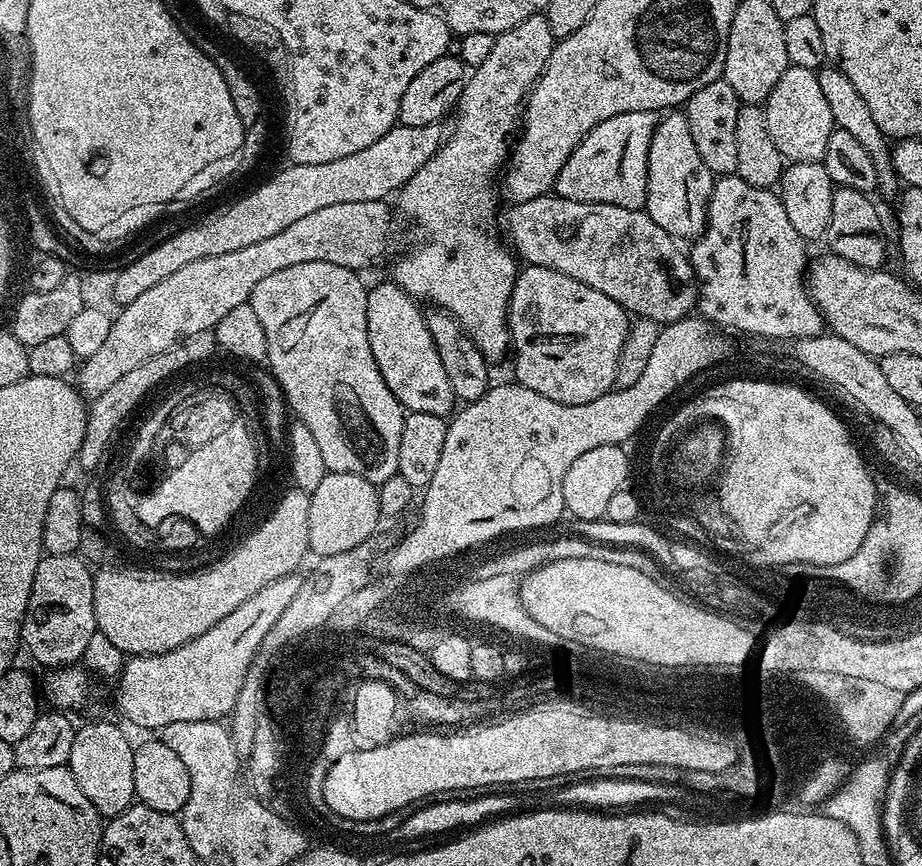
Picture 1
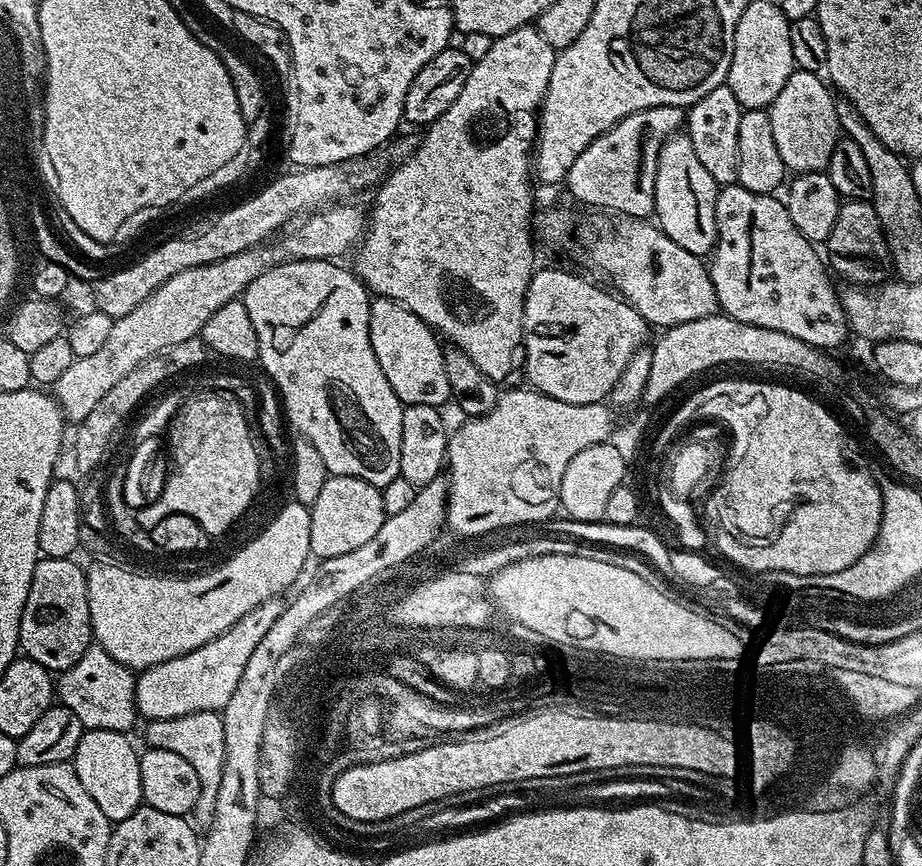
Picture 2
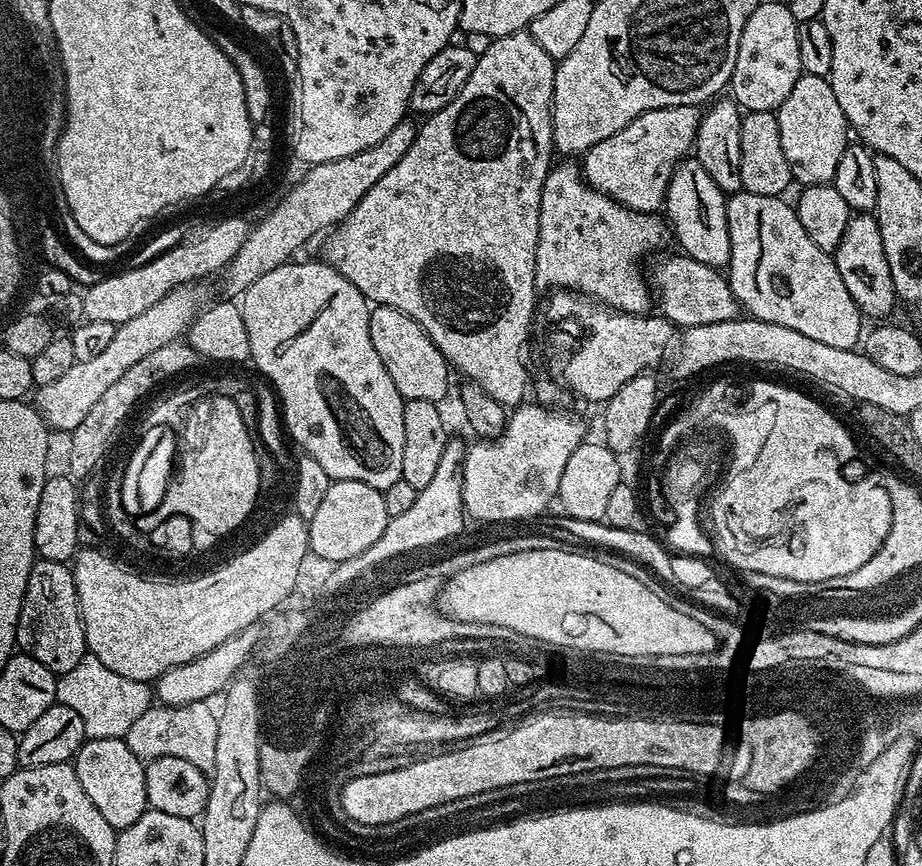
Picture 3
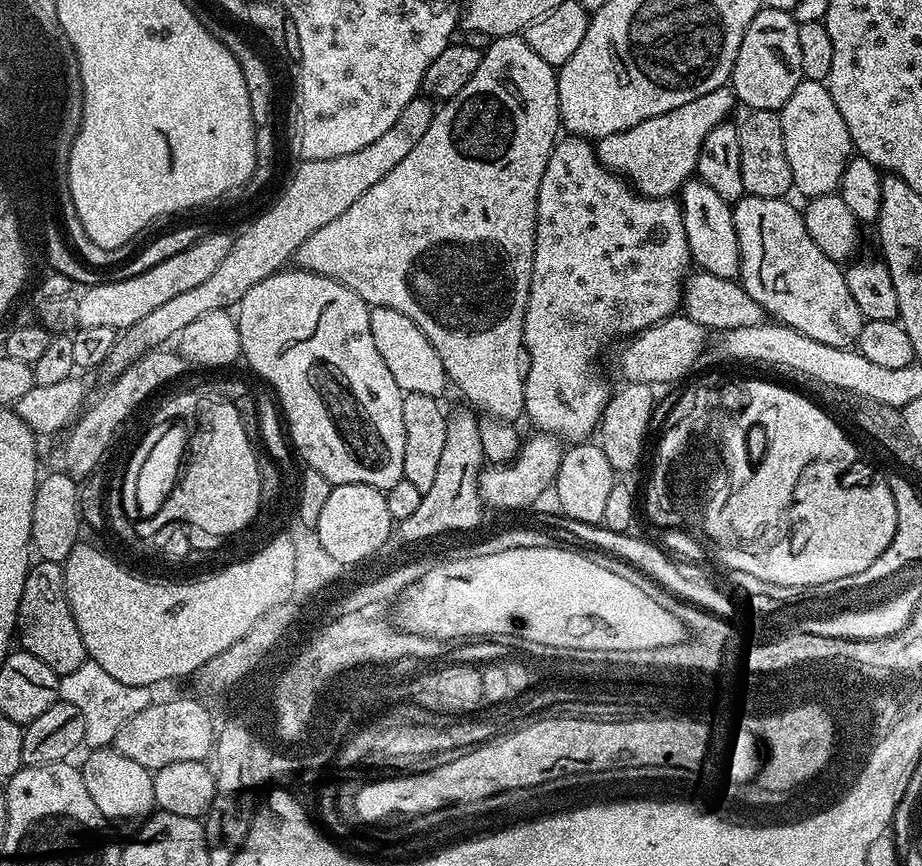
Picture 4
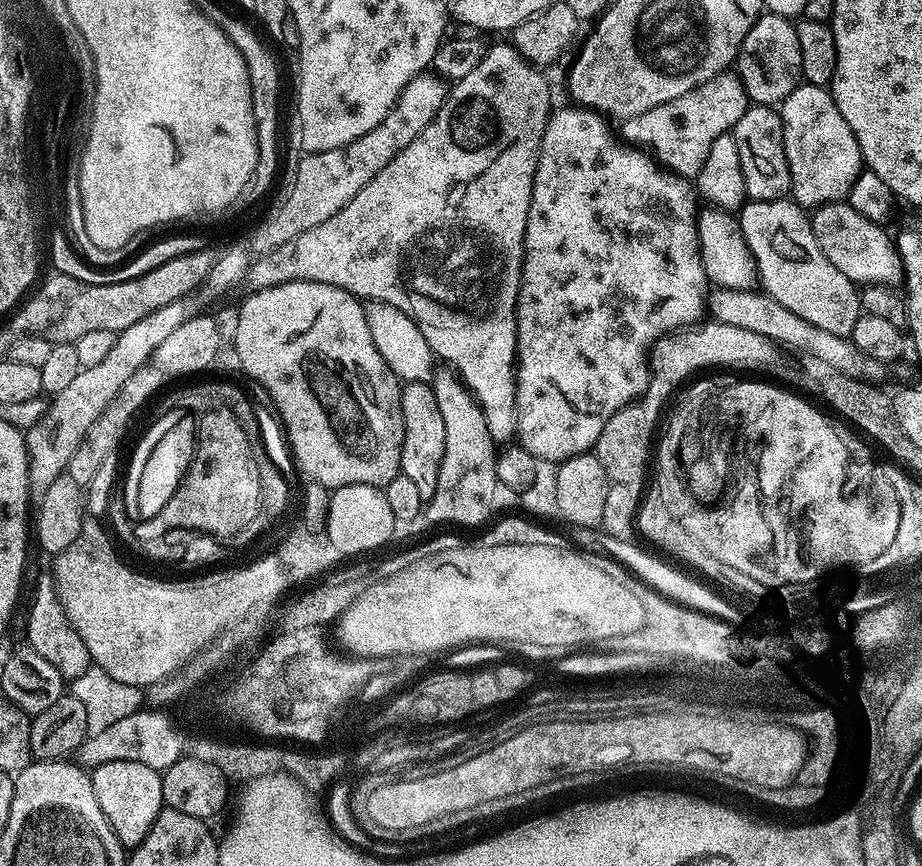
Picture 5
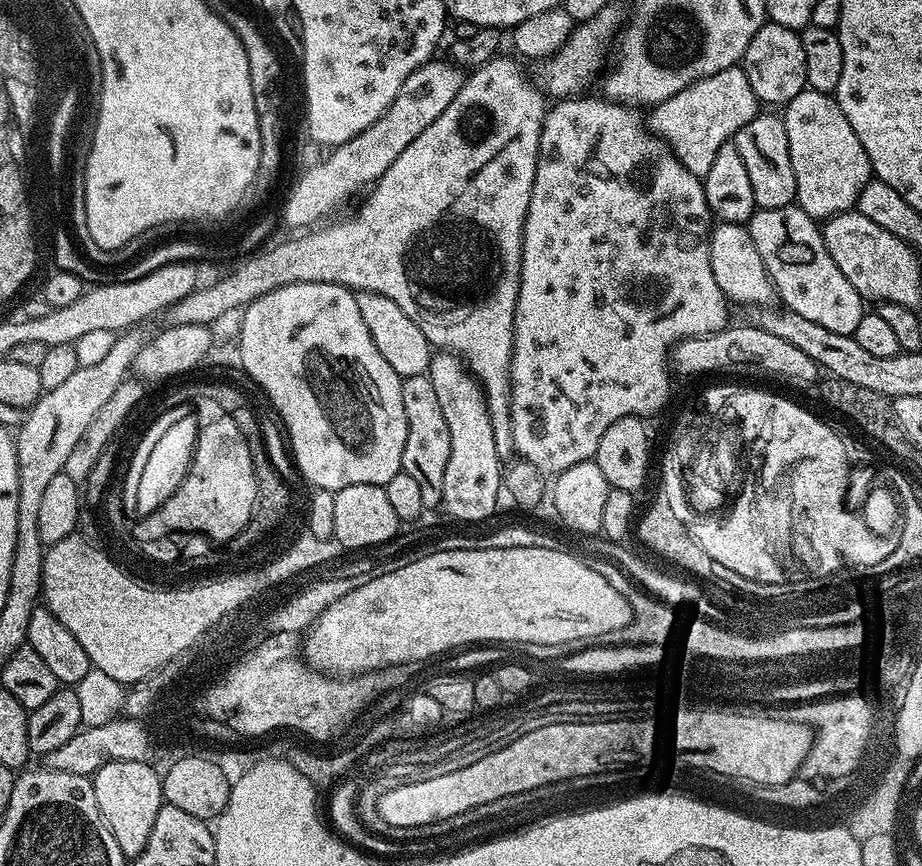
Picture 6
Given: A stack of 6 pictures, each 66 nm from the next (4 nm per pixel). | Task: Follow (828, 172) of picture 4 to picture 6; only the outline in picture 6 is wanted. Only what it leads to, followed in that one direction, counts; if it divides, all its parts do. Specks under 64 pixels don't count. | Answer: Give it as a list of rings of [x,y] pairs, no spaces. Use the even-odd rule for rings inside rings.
[[[805,90],[783,109],[786,142],[790,142],[790,162],[794,166],[795,203],[807,216],[820,222],[839,212],[856,208],[861,190],[873,179],[872,163],[858,142],[858,134],[846,122],[835,95]]]

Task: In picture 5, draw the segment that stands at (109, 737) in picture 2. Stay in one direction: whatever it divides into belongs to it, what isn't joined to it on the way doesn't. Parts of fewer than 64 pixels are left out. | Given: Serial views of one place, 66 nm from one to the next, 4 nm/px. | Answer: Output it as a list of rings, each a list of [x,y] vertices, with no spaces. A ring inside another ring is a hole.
[[[106,762],[91,769],[94,798],[98,798],[98,806],[102,806],[102,814],[110,822],[114,834],[120,839],[125,849],[137,848],[150,834],[150,826],[158,818],[160,809],[165,807],[162,798],[161,773],[150,766],[142,766],[142,762]]]

